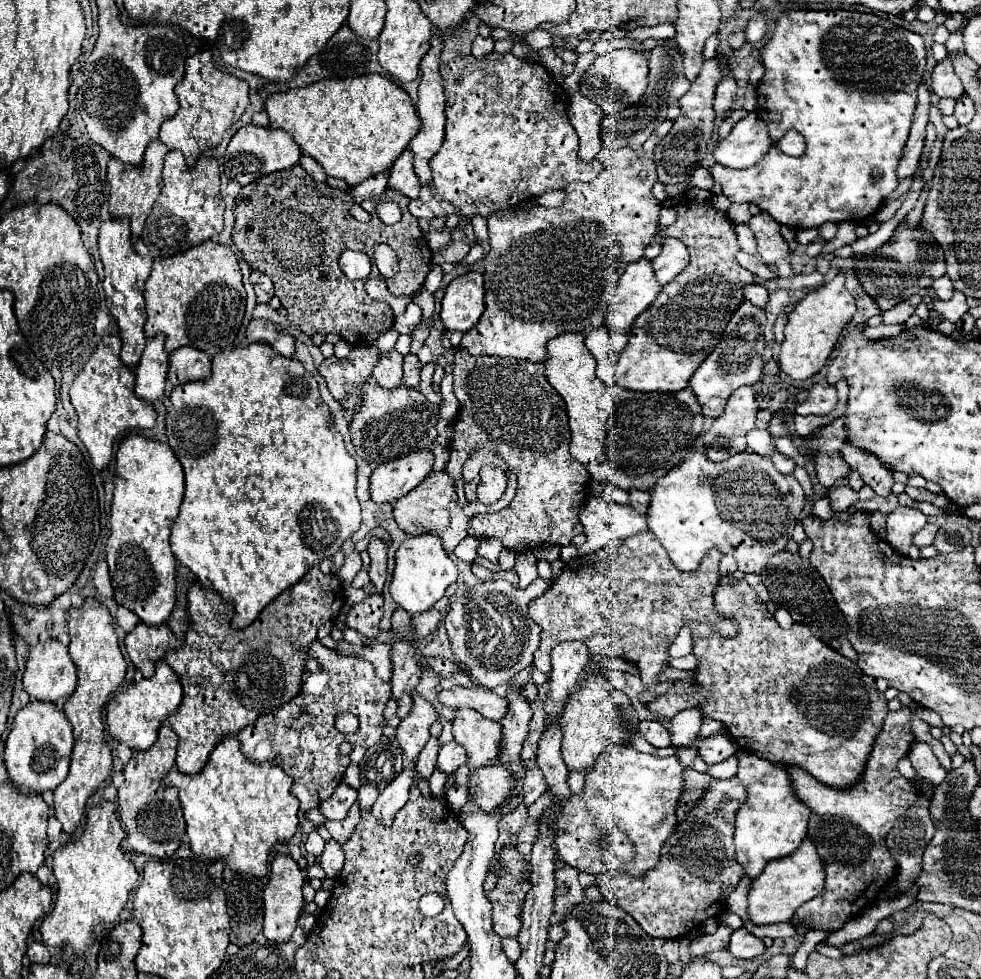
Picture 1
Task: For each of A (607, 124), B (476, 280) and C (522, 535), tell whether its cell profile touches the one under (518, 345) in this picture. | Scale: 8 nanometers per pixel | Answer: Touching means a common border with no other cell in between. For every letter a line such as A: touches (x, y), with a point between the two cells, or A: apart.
A: touches (644, 141)
B: touches (484, 305)
C: touches (500, 356)

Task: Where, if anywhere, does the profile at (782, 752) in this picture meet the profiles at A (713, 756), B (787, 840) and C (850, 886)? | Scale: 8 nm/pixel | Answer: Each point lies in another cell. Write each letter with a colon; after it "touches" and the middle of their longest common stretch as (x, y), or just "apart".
A: touches (732, 738)
B: touches (763, 758)
C: touches (862, 773)

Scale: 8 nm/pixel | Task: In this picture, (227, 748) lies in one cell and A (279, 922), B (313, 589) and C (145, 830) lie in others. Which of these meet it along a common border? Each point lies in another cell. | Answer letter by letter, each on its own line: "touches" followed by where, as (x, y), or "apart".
A: touches (269, 867)
B: touches (208, 759)
C: touches (184, 821)

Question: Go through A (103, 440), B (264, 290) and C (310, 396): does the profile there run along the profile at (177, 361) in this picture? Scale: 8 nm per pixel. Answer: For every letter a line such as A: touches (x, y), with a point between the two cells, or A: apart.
A: apart
B: apart
C: touches (198, 380)

